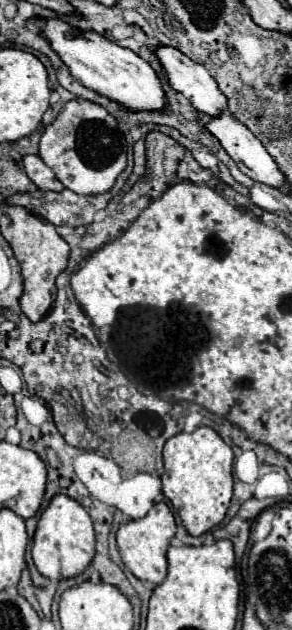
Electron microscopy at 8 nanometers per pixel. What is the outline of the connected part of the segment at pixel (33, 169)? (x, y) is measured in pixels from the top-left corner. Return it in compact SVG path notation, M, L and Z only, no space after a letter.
M23 156L23 166L25 174L37 184L39 190L53 190L53 192L63 190L63 184L55 178L53 170L39 156Z

